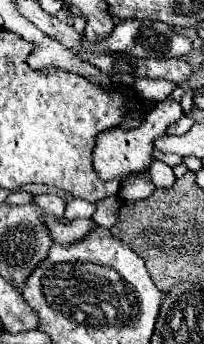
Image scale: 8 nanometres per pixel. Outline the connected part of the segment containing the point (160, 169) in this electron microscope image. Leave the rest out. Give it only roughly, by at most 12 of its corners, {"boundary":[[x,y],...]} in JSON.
{"boundary":[[153,161],[151,181],[157,189],[171,187],[175,175],[169,165]]}

